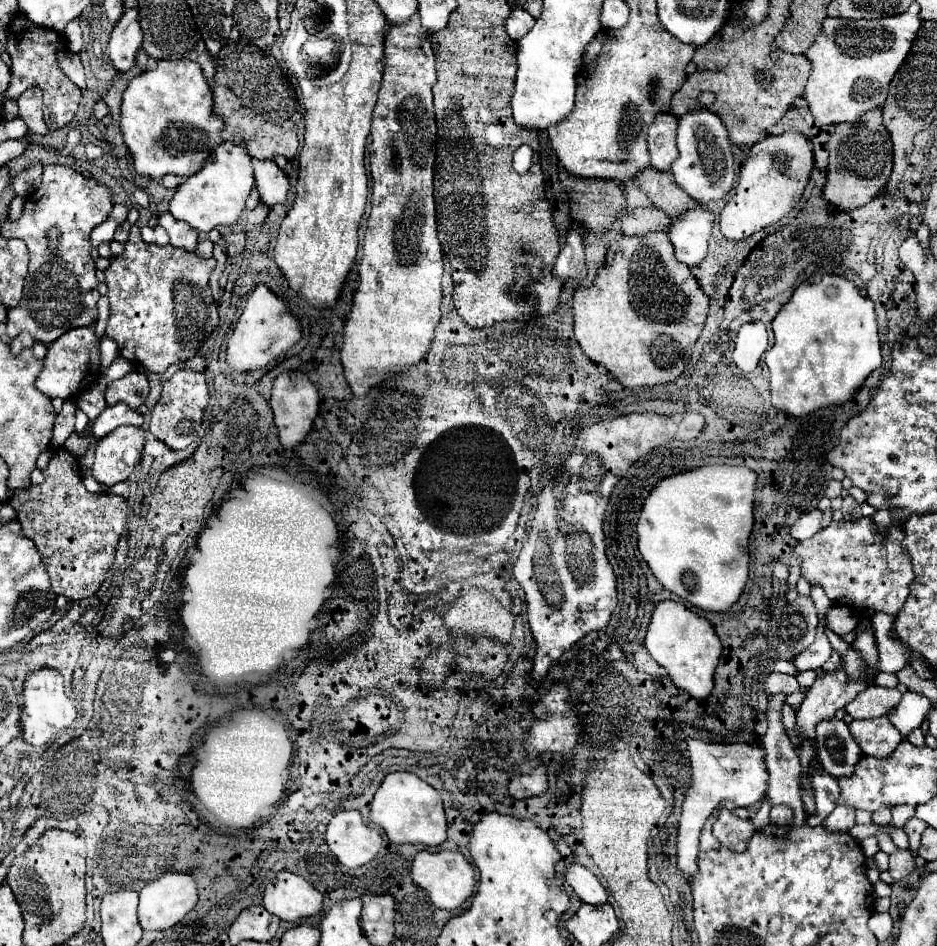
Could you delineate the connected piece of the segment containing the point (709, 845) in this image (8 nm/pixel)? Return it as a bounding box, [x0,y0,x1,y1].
[699,809,720,851]

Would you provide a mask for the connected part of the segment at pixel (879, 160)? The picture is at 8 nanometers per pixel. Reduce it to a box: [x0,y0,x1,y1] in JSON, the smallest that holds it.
[825,108,893,210]

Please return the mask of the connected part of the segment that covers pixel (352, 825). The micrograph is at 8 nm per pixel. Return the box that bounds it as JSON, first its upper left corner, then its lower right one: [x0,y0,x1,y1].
[327,810,381,868]

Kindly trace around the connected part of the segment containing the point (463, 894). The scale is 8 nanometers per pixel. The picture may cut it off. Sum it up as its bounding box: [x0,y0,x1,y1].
[411,850,475,910]

